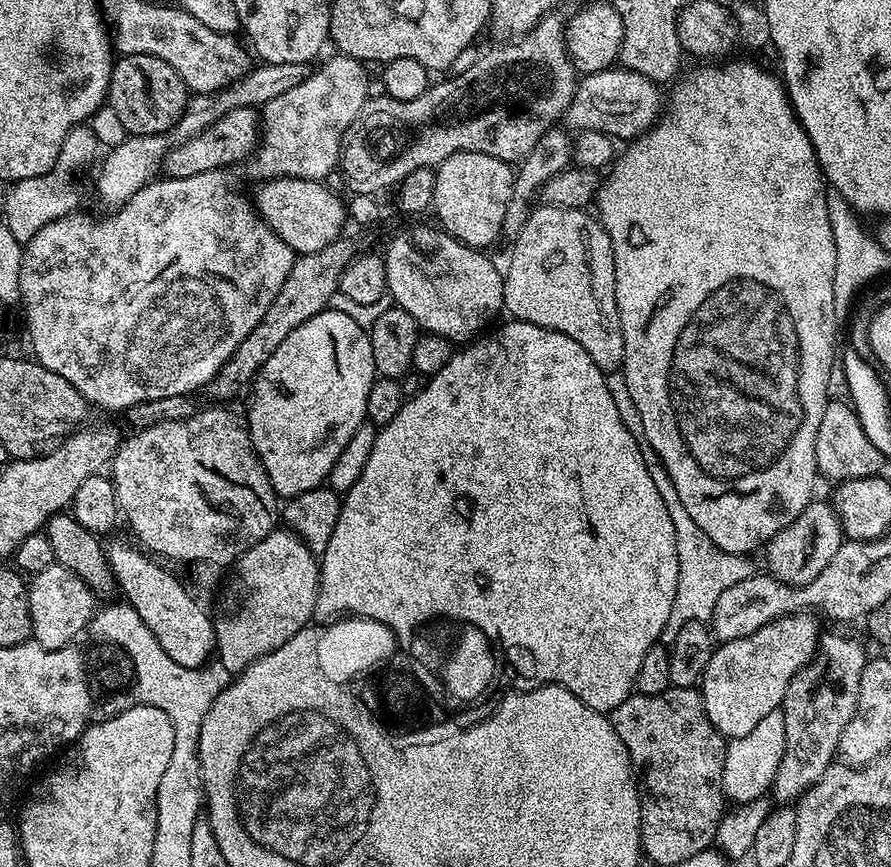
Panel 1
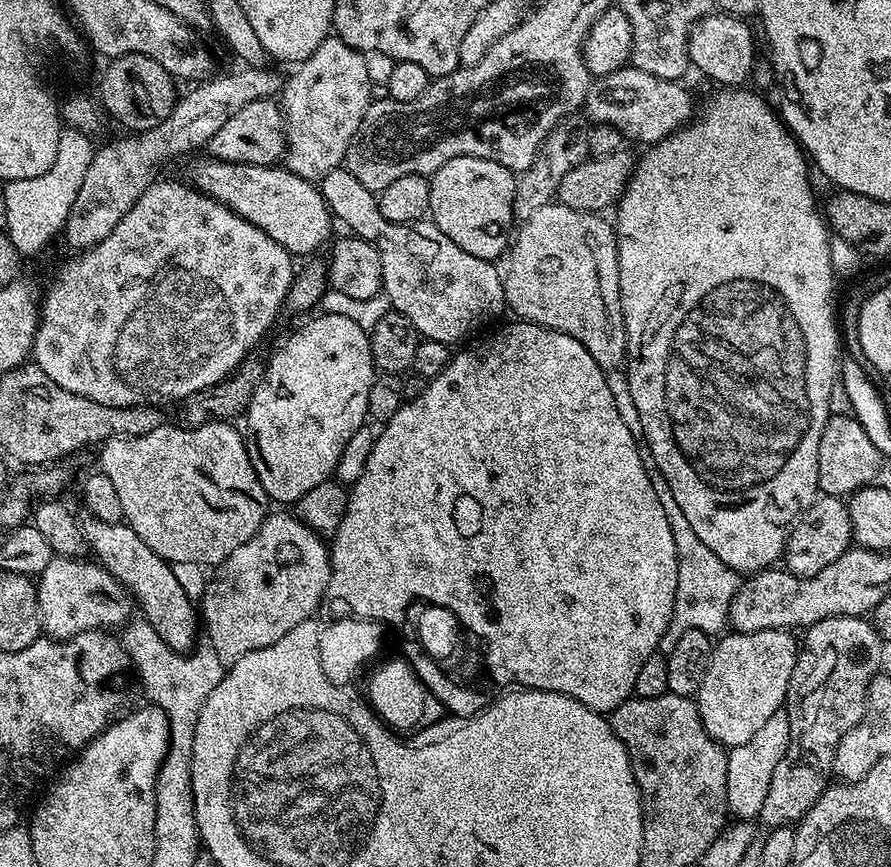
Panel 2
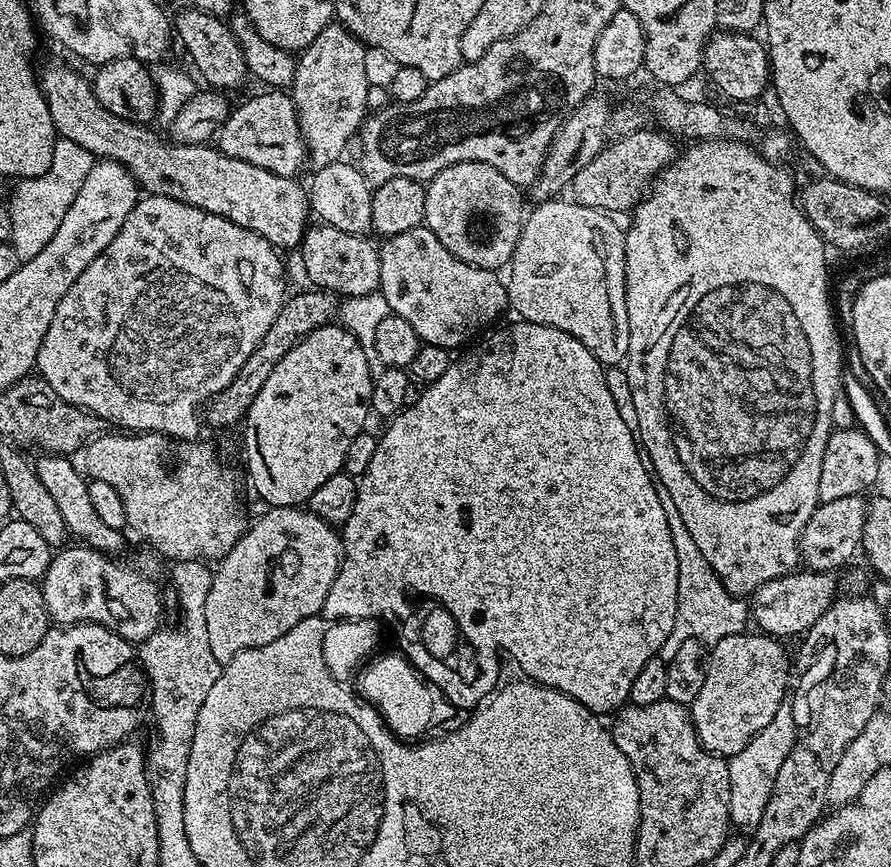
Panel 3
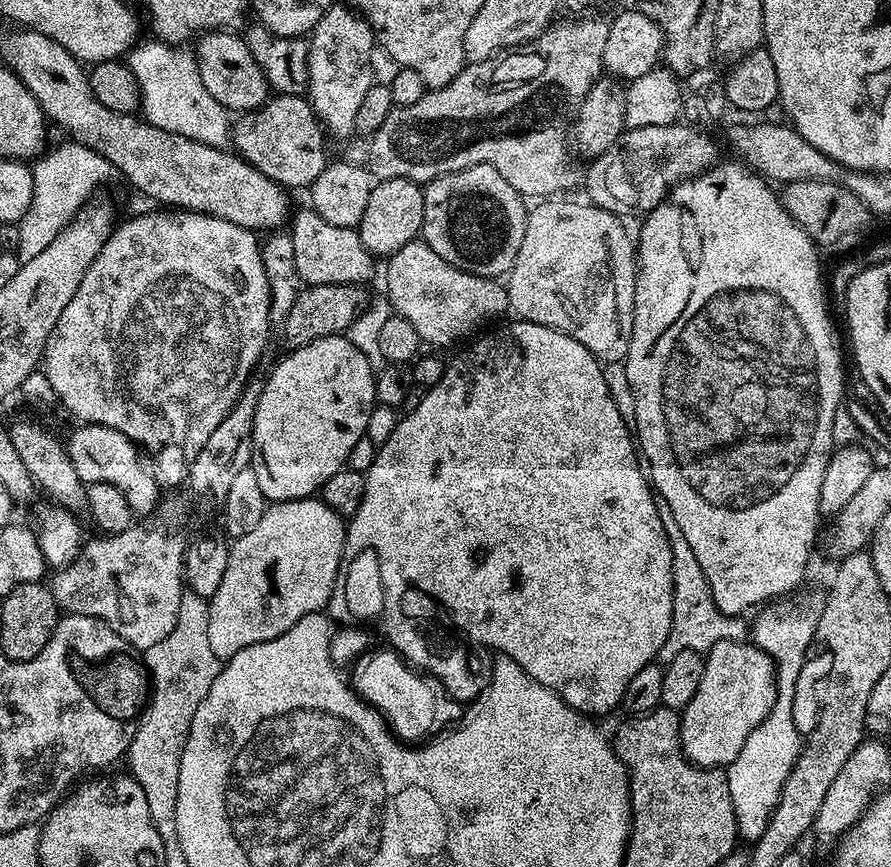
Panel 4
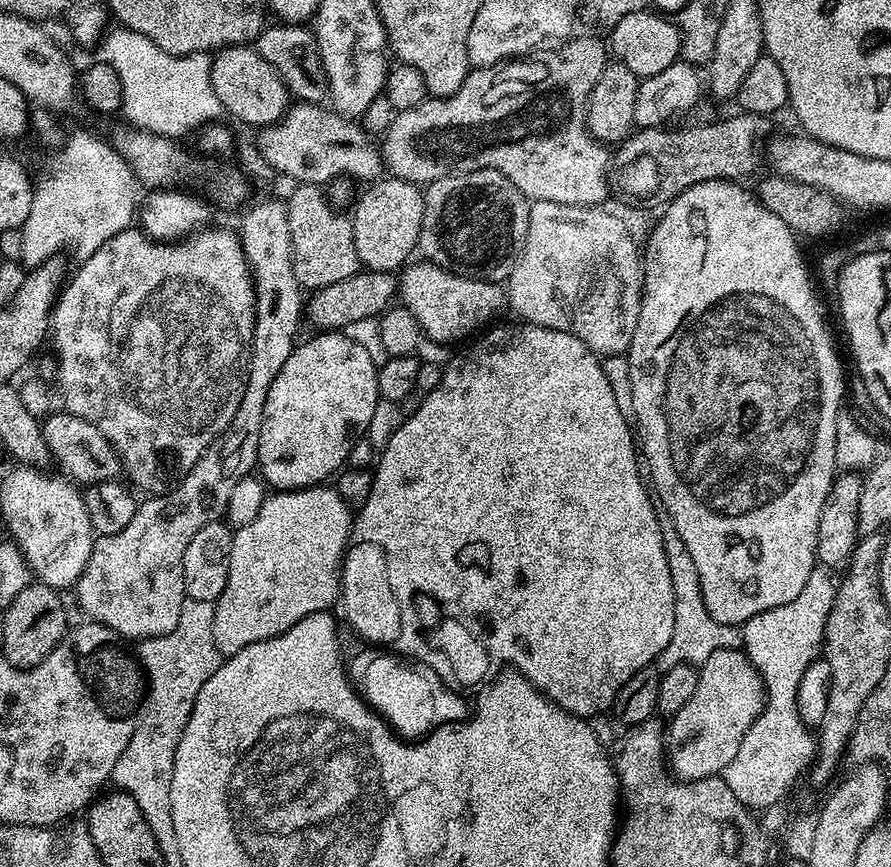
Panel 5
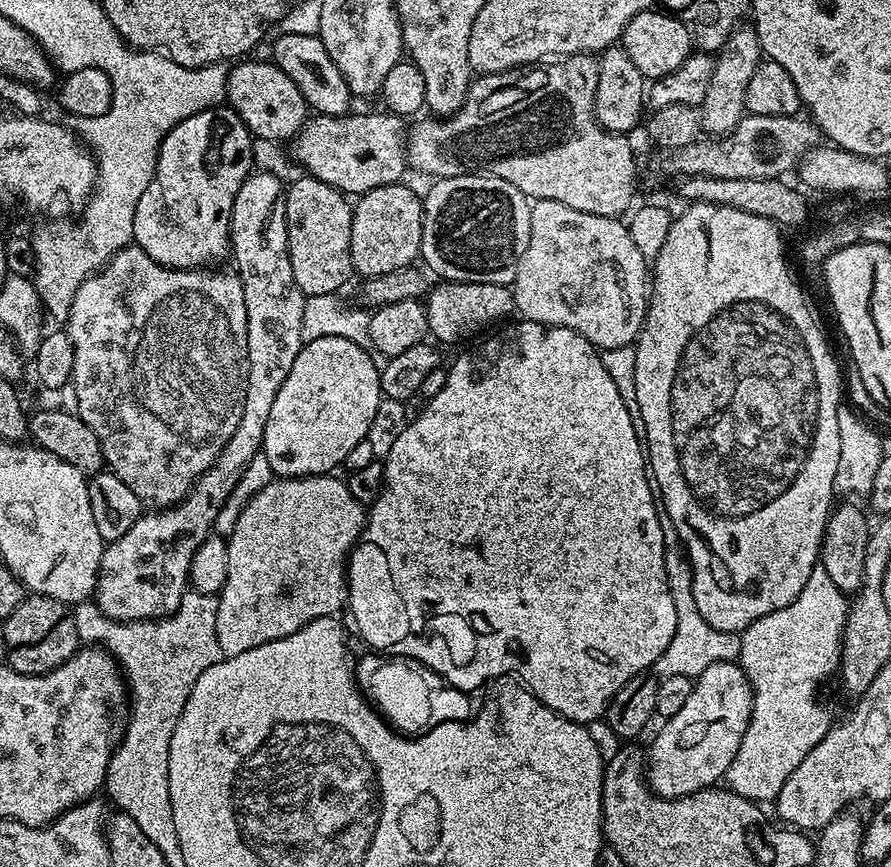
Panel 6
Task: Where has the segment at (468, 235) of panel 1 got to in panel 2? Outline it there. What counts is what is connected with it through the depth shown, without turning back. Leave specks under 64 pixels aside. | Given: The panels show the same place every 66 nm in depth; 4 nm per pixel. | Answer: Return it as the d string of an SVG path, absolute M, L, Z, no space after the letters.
M459 156L450 158L450 162L432 173L430 179L430 220L468 254L499 261L499 256L509 251L514 236L516 176L513 172L493 160Z

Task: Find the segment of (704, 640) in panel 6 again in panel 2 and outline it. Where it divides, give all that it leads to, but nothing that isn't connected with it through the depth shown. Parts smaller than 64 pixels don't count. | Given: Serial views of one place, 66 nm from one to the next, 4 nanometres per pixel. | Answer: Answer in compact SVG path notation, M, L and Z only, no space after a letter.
M655 470L650 471L650 482L668 515L678 554L678 590L674 598L672 621L660 639L659 646L659 651L667 654L674 650L678 638L682 638L686 630L702 630L709 634L720 634L725 631L728 611L736 597L736 591L740 589L742 576L741 573L730 570L730 566L726 566L726 562L722 562L722 558L718 558L718 554L714 554L714 550L710 550L710 546L706 546L706 542L702 542L702 538L694 534L690 522L686 522L686 514L682 514L678 502L674 502L670 482L666 482L666 478L662 478L662 474Z

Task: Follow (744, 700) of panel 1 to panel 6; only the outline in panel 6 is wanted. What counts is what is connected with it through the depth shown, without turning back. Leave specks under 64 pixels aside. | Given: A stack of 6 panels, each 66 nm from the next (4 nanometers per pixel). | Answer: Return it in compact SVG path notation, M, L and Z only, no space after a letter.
M714 662L714 666L706 666L706 670L695 677L690 698L682 705L682 710L661 723L664 725L661 726L660 733L653 738L652 745L646 748L646 779L649 788L657 796L673 800L719 785L728 775L730 762L734 762L734 754L738 754L738 746L742 746L746 726L750 726L751 713L752 683L746 678L739 663Z

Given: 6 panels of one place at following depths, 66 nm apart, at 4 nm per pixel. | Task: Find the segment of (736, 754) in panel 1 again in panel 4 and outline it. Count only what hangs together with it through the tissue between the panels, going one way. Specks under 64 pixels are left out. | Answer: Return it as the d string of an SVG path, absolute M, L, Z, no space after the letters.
M819 594L810 597L805 604L788 608L785 612L761 611L761 616L756 621L751 621L751 643L759 646L774 662L777 690L776 701L770 714L766 714L766 718L752 731L750 738L746 738L742 750L738 750L738 758L734 758L734 762L726 769L730 798L736 815L736 831L741 841L755 842L762 838L772 817L772 811L780 801L782 786L786 786L786 778L790 778L790 770L794 770L794 764L800 757L802 732L800 736L799 730L796 729L796 720L792 717L792 707L796 704L796 684L801 683L800 671L812 646L824 599L825 597Z

